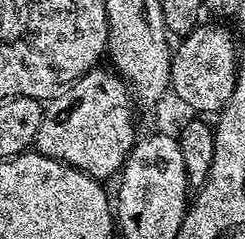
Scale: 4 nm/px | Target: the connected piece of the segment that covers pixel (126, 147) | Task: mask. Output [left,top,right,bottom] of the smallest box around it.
[33,68,136,180]

